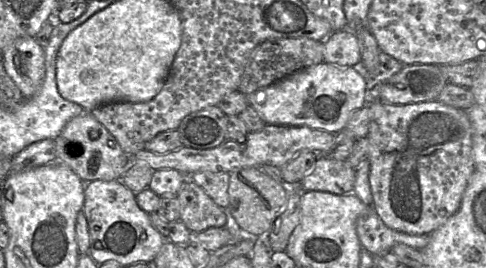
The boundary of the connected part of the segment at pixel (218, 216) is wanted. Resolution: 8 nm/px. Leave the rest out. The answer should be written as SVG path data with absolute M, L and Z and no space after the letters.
M187 179L177 193L180 202L180 221L191 232L229 225L227 210L218 206L195 182Z

